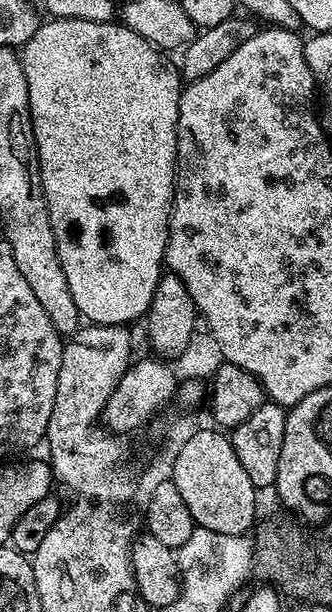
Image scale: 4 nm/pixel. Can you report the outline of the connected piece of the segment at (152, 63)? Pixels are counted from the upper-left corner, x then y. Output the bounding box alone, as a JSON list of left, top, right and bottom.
[20,19,184,325]

